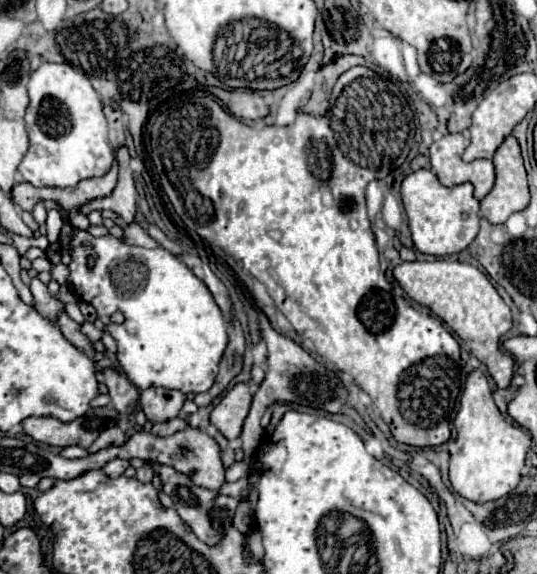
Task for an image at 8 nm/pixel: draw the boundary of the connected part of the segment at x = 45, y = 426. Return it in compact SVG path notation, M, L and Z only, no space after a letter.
M100 407L100 409L90 409L86 415L70 423L62 423L52 417L28 417L22 421L22 429L34 441L46 445L54 447L80 445L88 449L106 427L116 423L118 423L118 411L110 407Z

